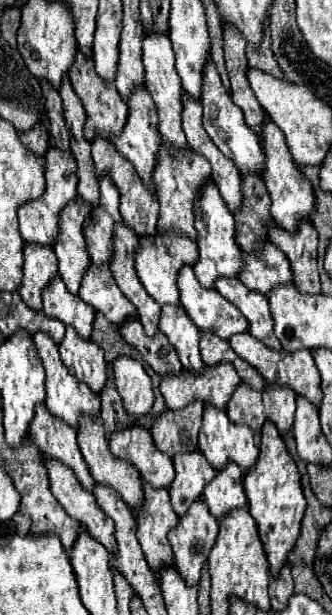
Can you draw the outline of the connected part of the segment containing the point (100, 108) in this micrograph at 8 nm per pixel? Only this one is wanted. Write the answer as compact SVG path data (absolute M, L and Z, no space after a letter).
M76 53L76 61L74 61L74 67L70 69L70 81L72 81L72 87L76 91L76 95L82 99L84 107L86 107L86 123L84 123L84 135L90 143L94 143L96 137L102 137L110 143L114 143L114 139L122 133L124 125L126 125L126 119L128 119L128 105L122 103L116 87L106 87L102 83L102 79L98 79L98 75L94 73L94 61L90 59L90 63L86 63L86 59L82 59L82 55Z

